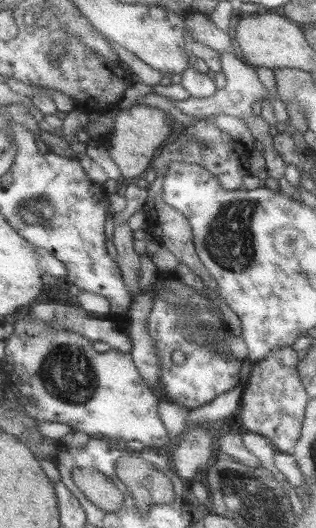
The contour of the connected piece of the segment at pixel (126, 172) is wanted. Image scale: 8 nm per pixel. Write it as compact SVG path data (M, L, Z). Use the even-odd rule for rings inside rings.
M138 103L128 110L121 110L116 119L117 128L108 138L101 139L100 142L108 150L109 156L120 168L122 177L140 177L142 172L146 172L153 164L156 150L164 147L168 136L172 134L172 123L170 115L160 108L147 106Z

